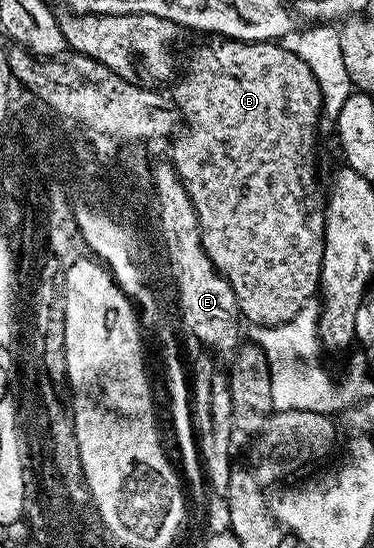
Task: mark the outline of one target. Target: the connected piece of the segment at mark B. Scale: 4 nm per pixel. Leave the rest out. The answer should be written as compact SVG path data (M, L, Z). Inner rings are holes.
M215 37L204 47L199 47L191 55L191 64L183 80L175 87L173 102L179 109L185 126L174 136L175 144L171 147L169 162L174 167L177 177L183 182L185 193L193 201L193 209L197 209L197 221L201 229L201 241L209 261L219 270L224 279L229 281L233 293L237 297L239 314L251 325L276 327L287 323L306 303L312 302L319 291L319 264L323 254L323 217L325 199L319 196L319 179L315 176L315 138L321 135L320 122L323 114L323 97L318 87L317 77L309 65L289 48L280 46L278 42L243 43L239 39Z

